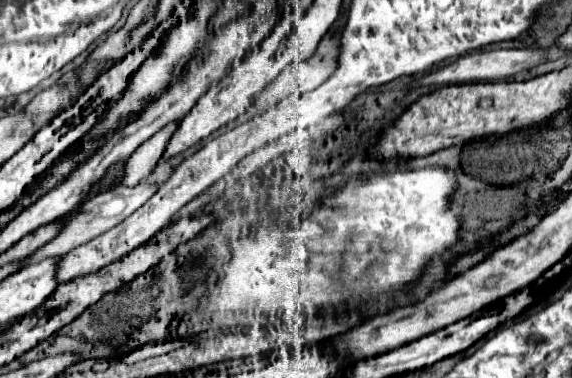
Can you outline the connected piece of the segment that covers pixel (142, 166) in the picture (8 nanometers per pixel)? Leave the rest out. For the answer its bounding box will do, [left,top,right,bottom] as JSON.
[117,121,179,187]

